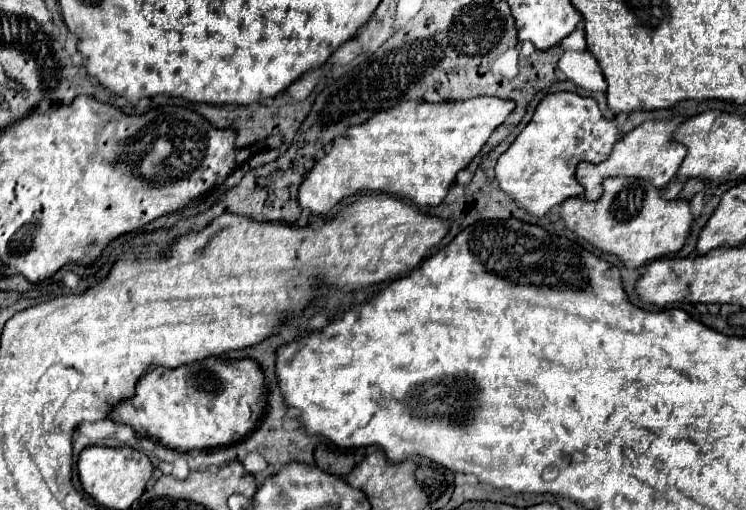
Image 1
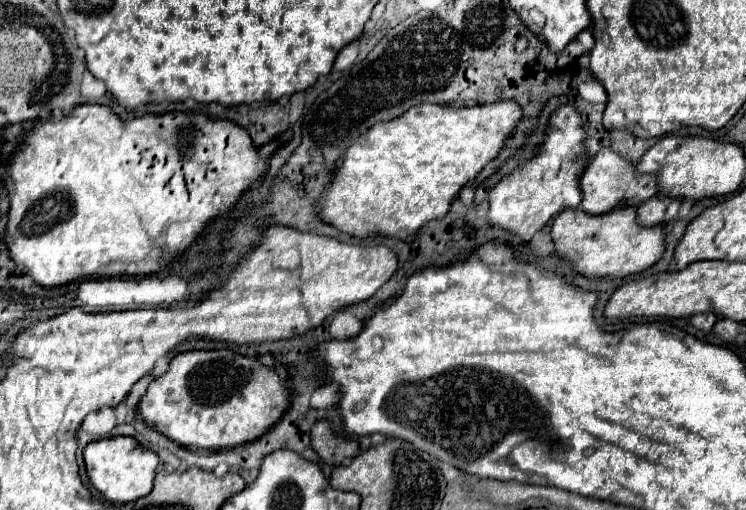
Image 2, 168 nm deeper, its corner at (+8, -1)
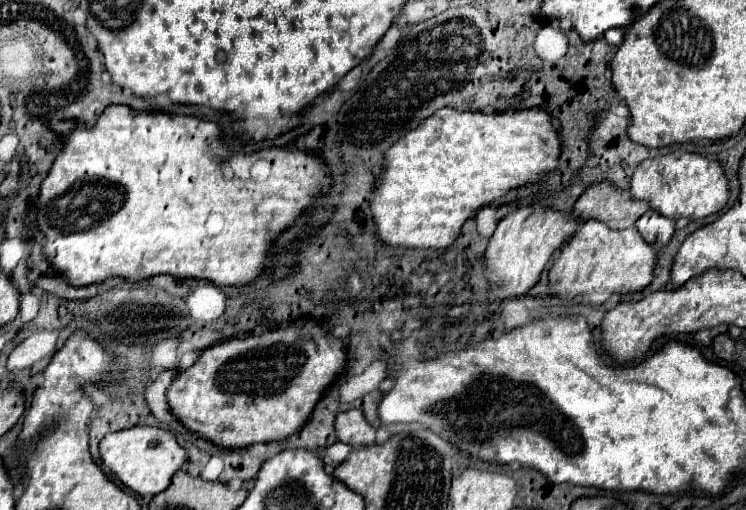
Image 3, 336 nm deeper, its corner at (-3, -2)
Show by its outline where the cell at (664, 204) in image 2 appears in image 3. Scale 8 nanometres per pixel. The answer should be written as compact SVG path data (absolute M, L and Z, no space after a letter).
M646 211L638 221L636 221L636 229L640 231L640 235L652 243L656 247L656 251L660 251L672 237L674 233L674 219L668 219L656 211Z

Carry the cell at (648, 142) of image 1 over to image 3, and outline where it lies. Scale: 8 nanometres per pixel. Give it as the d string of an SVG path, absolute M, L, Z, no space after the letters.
M612 183L592 185L574 205L572 217L580 221L602 221L610 229L628 229L648 211L646 201L636 201L626 191L618 191Z

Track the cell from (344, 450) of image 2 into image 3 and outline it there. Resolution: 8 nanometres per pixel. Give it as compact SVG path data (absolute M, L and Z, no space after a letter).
M350 409L350 411L338 413L336 435L342 443L348 443L352 447L364 447L374 443L376 429L368 425L362 409Z

